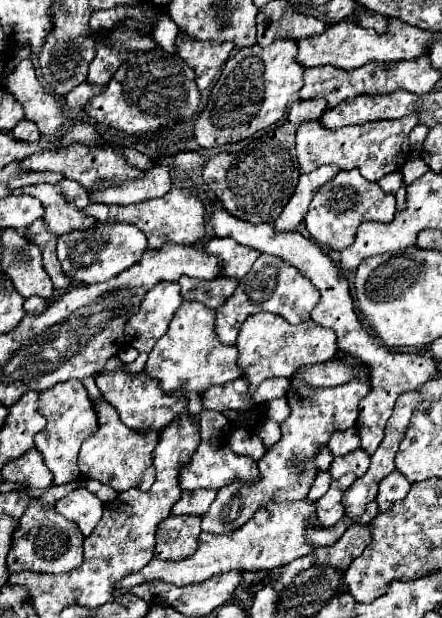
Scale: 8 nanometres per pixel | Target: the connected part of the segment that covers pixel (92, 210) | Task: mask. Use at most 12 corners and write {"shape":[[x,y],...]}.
{"shape":[[172,187],[134,205],[92,203],[100,223],[130,223],[148,247],[204,237],[196,195]]}

